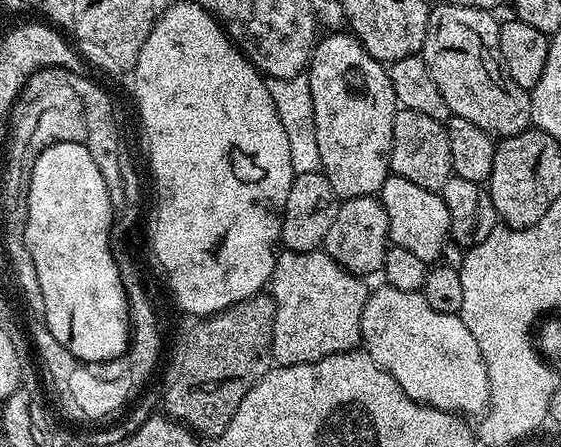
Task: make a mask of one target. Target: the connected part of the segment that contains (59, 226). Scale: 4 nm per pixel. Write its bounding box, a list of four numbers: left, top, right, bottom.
[24,143,131,366]

